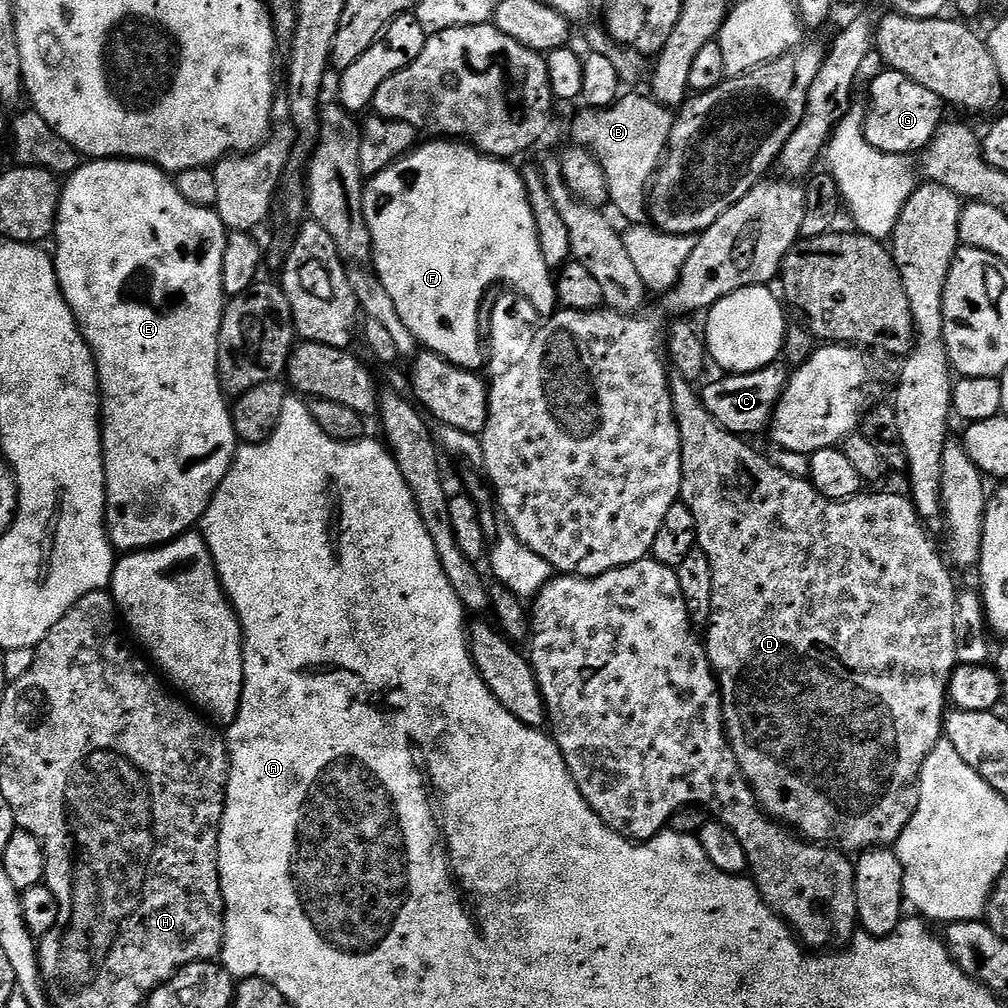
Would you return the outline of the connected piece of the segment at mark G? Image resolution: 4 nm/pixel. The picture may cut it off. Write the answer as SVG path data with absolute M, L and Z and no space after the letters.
M883 70L872 80L872 97L866 100L867 112L864 120L864 134L872 147L892 155L908 156L916 152L923 153L930 141L936 137L936 131L945 123L946 105L918 82L906 74Z

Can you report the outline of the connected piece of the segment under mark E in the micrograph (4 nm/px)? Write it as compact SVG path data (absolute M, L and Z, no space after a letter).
M113 158L110 160L89 159L63 185L60 194L60 209L56 215L56 252L54 263L58 282L70 310L76 315L80 333L90 346L96 360L96 372L100 375L102 397L102 435L104 438L104 473L108 487L107 525L113 548L117 553L144 552L147 548L159 548L176 537L191 532L204 519L212 496L220 489L221 482L232 469L238 451L238 439L229 397L220 385L219 330L226 305L222 286L222 266L226 258L226 242L229 229L212 208L192 204L184 197L175 179L162 168L142 160Z

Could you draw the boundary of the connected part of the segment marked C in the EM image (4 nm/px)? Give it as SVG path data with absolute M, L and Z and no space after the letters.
M777 362L767 364L765 368L757 372L741 372L739 374L721 375L721 380L709 379L702 388L704 408L726 430L730 430L736 436L752 438L755 432L760 432L769 427L772 415L780 404L786 386L790 368L787 363Z

